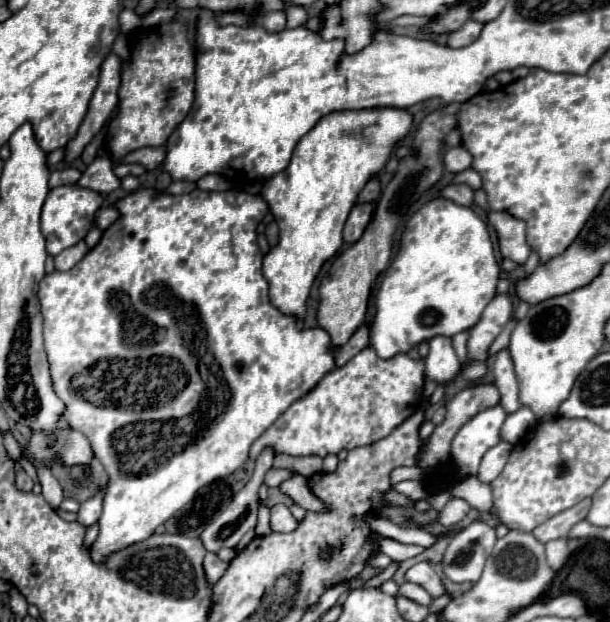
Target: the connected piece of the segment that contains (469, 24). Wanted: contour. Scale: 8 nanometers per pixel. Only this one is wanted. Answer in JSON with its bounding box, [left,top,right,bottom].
[446,21,482,47]

